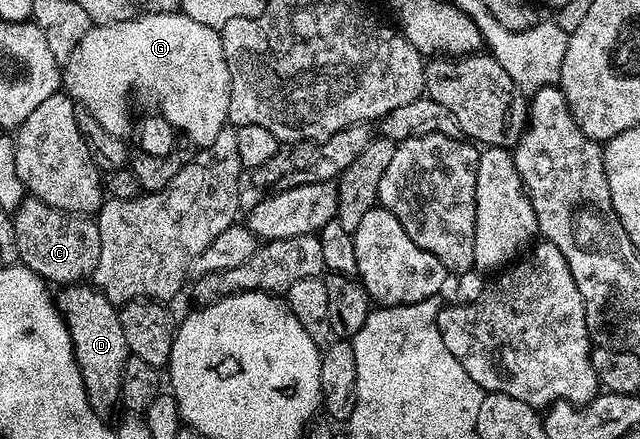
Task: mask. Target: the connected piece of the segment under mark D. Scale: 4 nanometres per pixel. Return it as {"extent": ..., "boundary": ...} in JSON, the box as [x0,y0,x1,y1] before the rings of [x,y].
{"extent":[56,283,131,418],"boundary":[[[90,283],[65,286],[57,294],[56,304],[68,327],[76,363],[84,379],[84,391],[92,411],[100,418],[109,418],[109,413],[119,408],[120,379],[124,375],[124,363],[131,356],[124,339],[124,327],[120,327],[118,309],[103,295],[102,290]]]}

